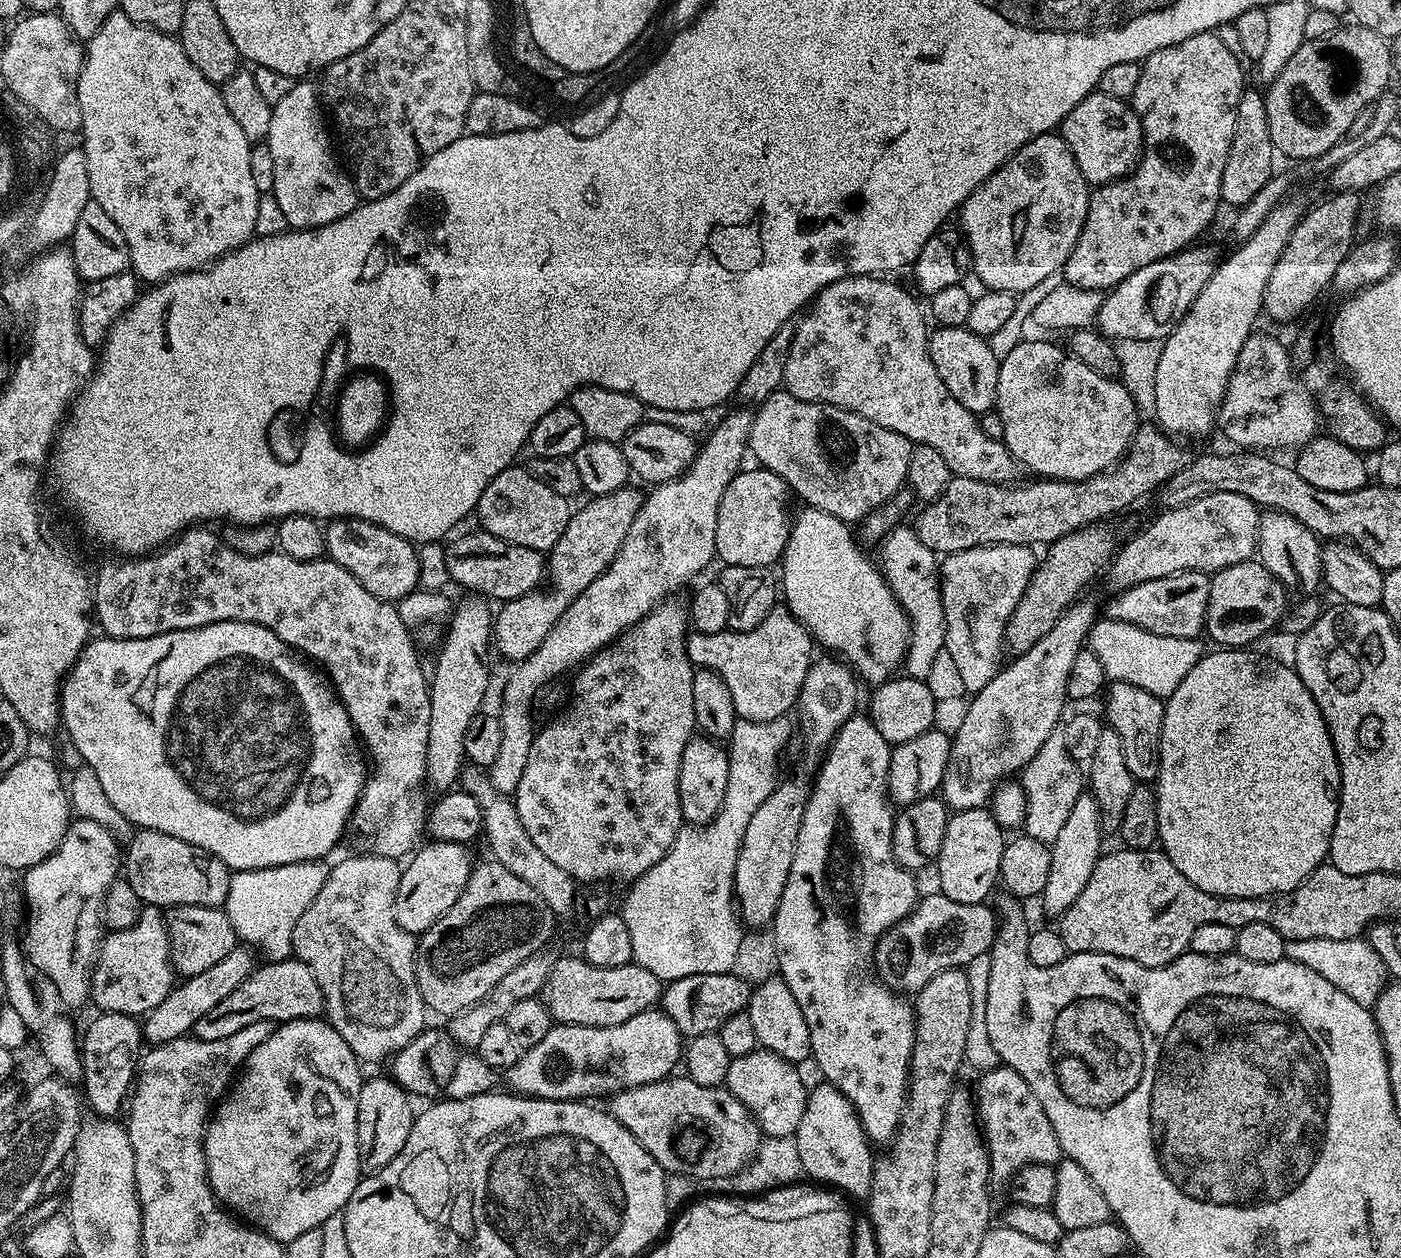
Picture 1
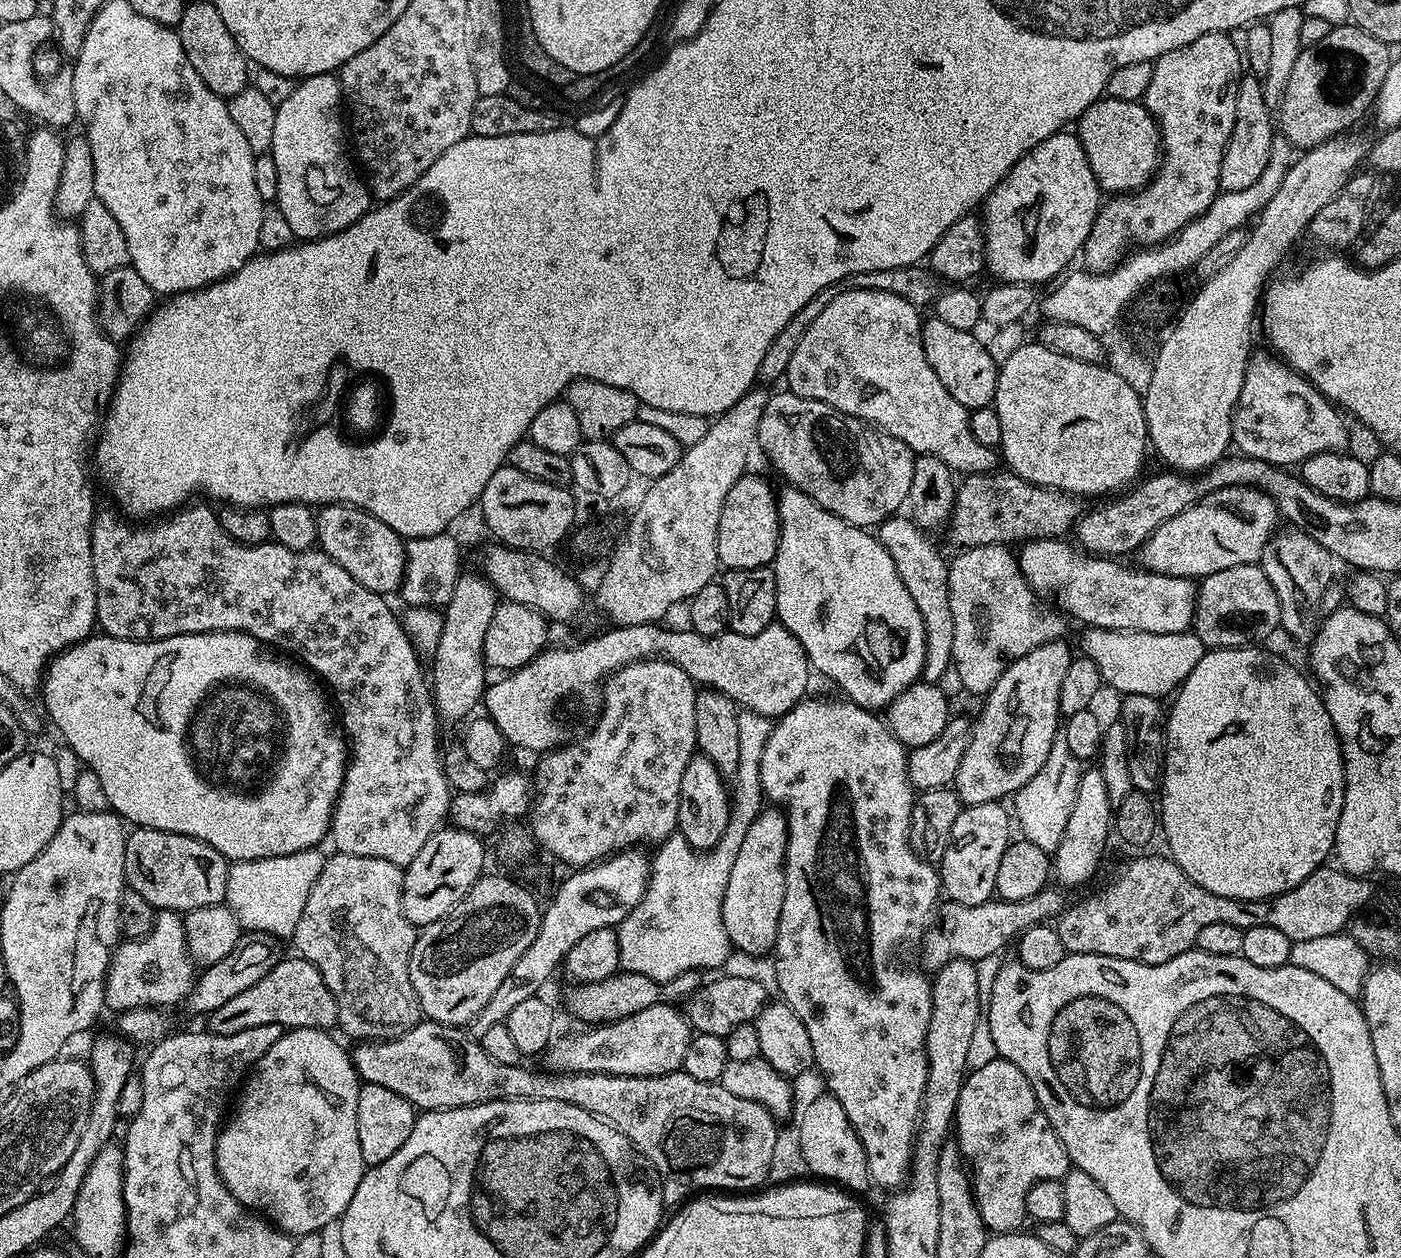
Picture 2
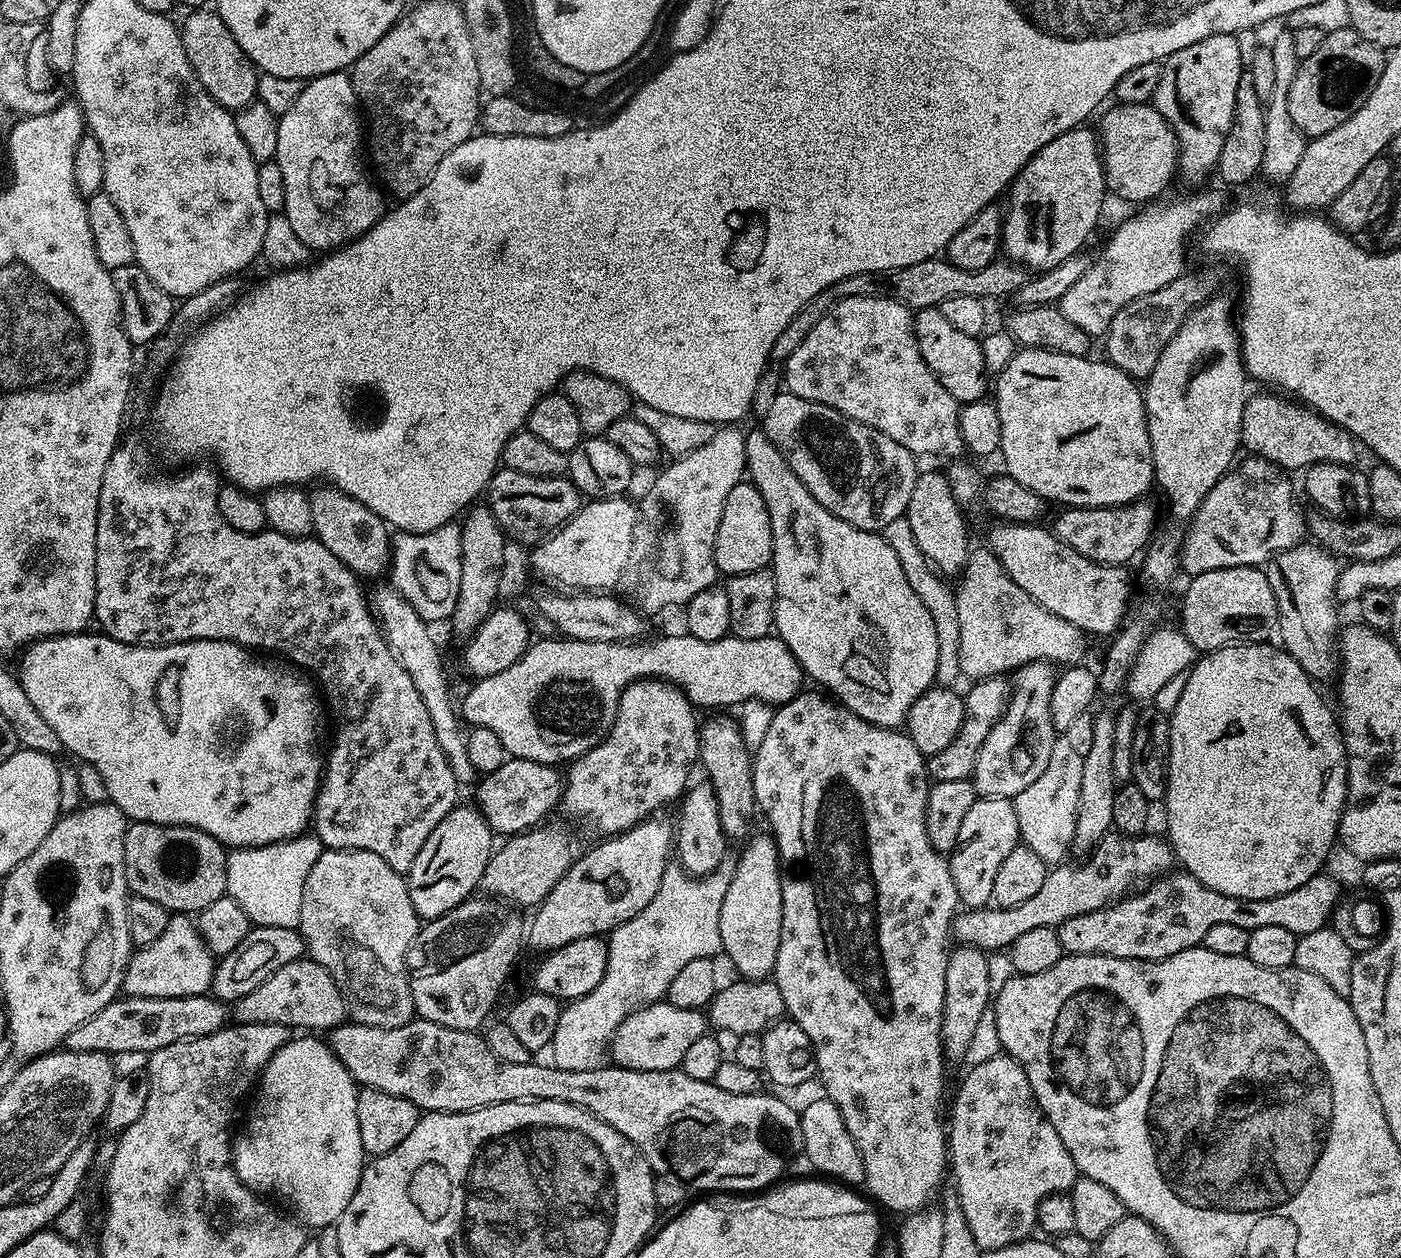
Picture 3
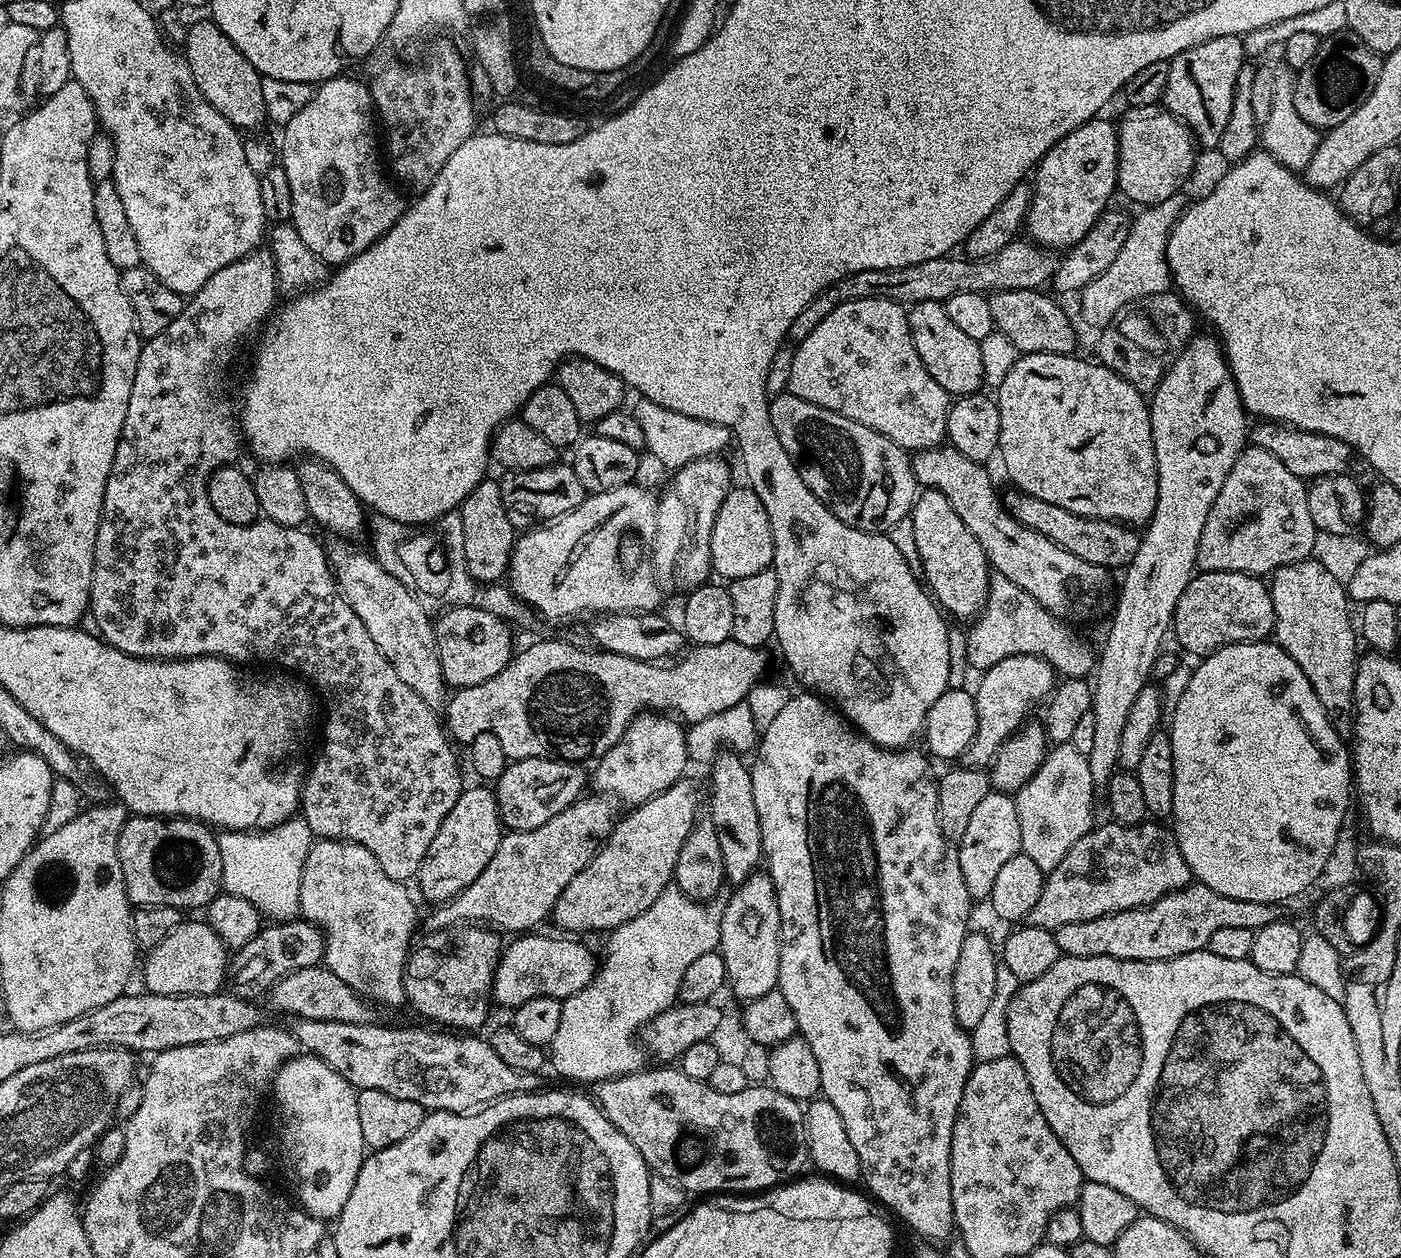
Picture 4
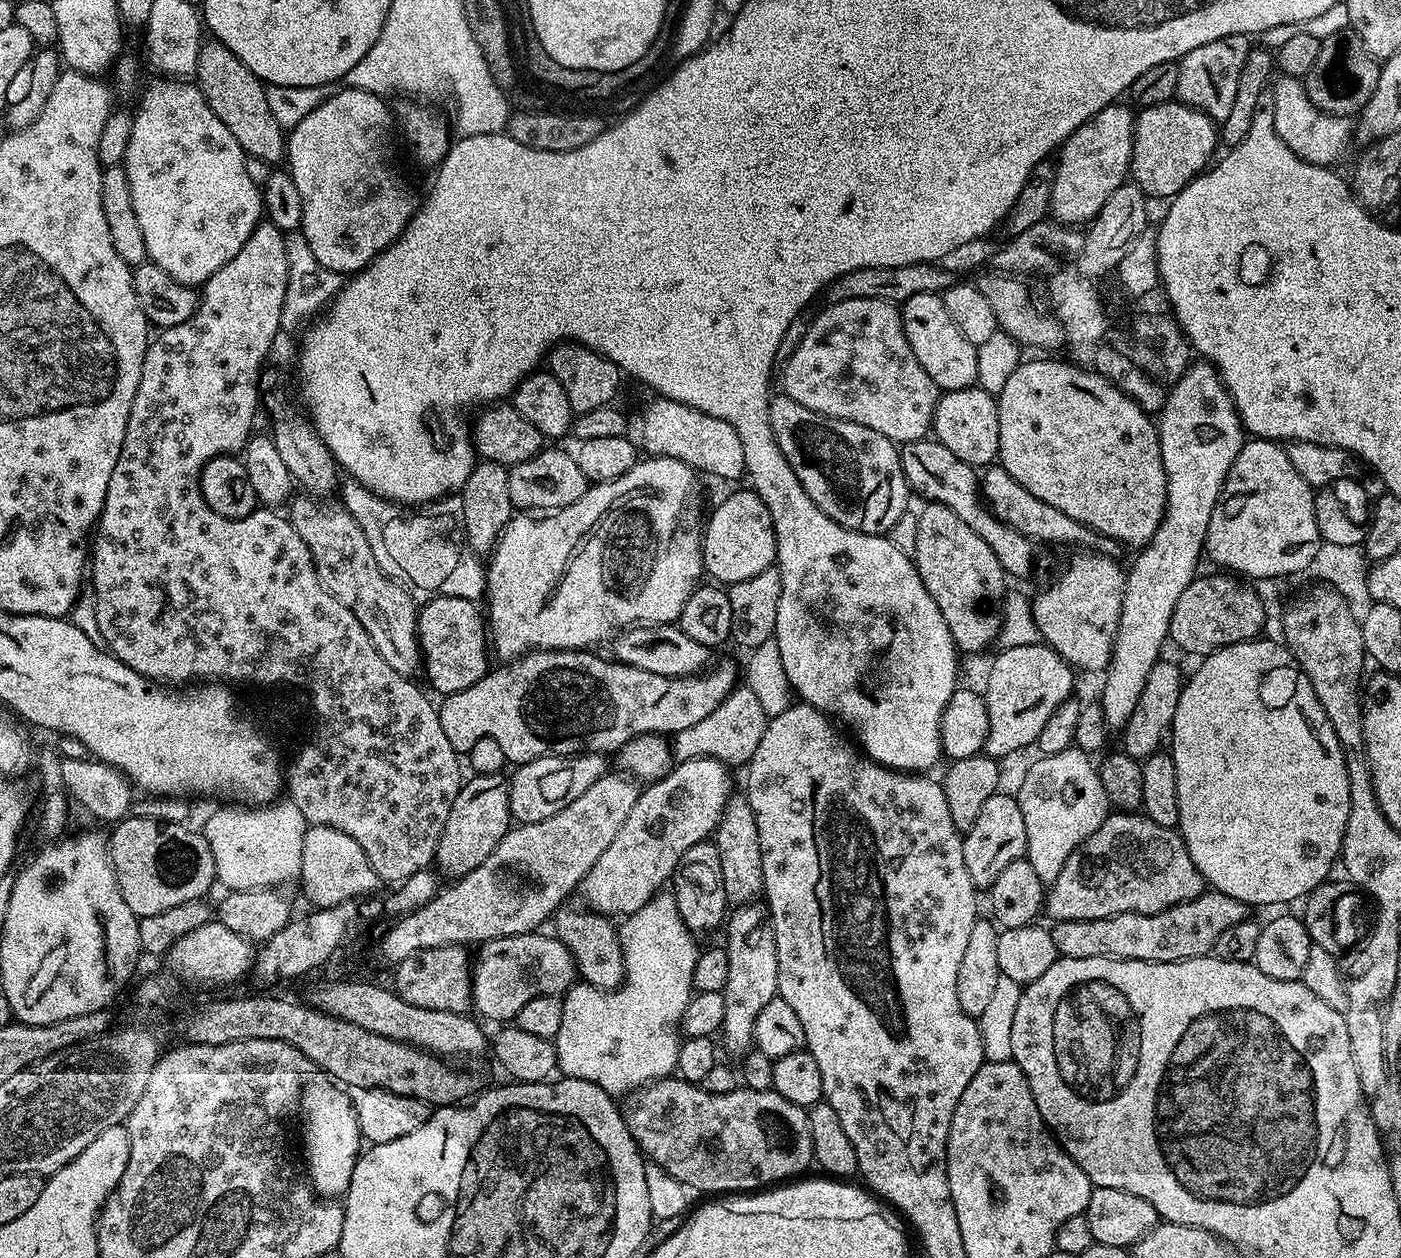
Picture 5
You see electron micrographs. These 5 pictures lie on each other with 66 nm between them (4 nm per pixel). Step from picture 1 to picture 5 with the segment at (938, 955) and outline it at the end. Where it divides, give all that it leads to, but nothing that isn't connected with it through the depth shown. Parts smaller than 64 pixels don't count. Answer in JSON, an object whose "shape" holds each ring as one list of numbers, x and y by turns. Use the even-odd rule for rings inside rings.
{"shape":[[1113,811,1066,858,1066,866,1058,874,1058,878,1050,885,1046,892,1046,912,1053,917,1053,921,1061,920,1105,920,1111,916,1121,916,1127,912,1149,916,1158,914,1175,904,1190,902,1206,891,1202,874,1198,874,1198,866,1186,850,1184,840,1176,828,1158,826,1148,816,1136,812]]}

